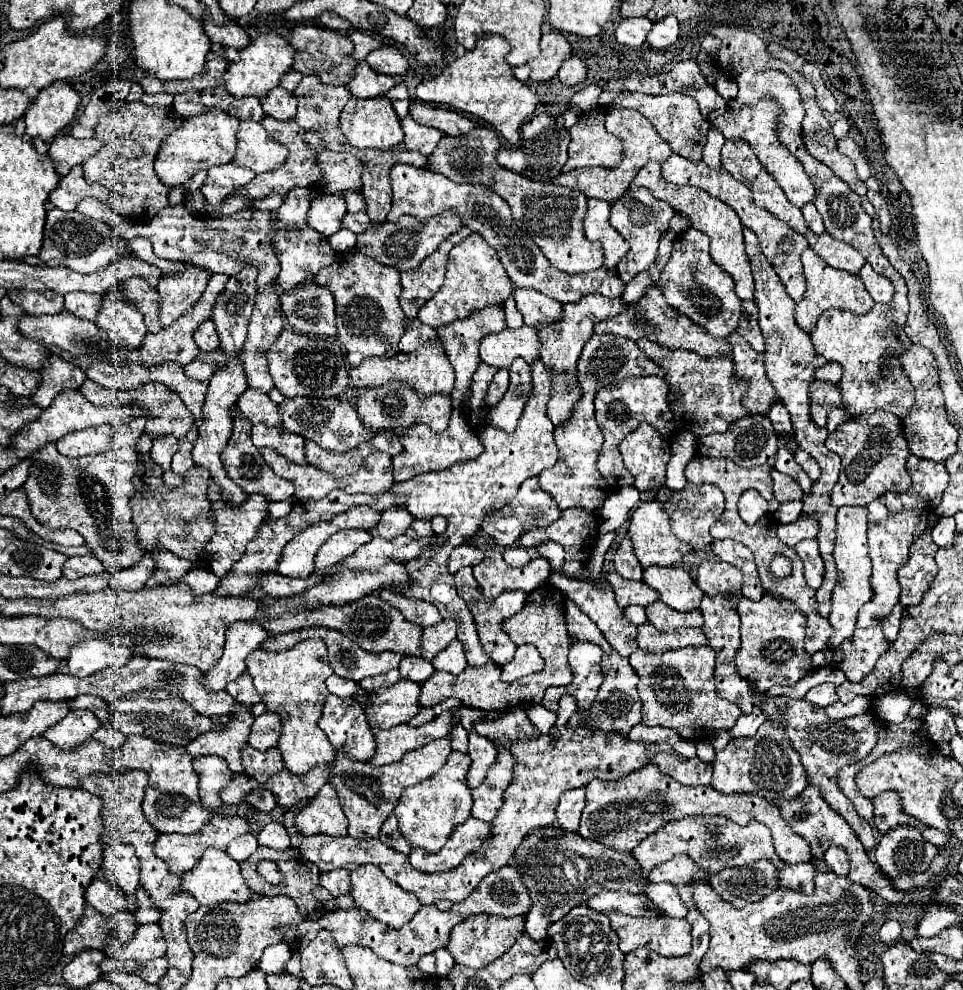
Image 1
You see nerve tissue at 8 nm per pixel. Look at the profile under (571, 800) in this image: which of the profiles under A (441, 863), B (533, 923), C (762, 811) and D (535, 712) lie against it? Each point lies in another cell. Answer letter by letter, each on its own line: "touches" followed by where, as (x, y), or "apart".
A: apart
B: touches (568, 830)
C: touches (583, 809)
D: apart

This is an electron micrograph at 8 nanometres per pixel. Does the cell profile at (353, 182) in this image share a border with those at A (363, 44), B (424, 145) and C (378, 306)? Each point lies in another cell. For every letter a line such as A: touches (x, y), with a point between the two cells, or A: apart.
A: apart
B: apart
C: apart

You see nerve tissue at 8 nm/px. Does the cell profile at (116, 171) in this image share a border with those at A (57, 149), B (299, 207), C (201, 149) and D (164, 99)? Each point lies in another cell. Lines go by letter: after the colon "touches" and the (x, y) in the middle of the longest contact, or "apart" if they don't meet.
A: touches (93, 153)
B: touches (140, 220)
C: touches (157, 153)
D: touches (155, 104)

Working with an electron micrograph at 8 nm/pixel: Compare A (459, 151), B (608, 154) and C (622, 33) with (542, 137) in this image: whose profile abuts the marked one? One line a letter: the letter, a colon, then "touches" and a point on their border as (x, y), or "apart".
A: touches (515, 171)
B: touches (567, 150)
C: apart

